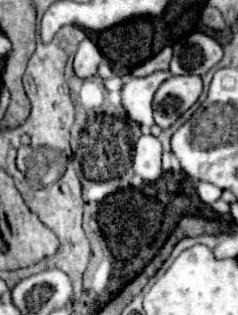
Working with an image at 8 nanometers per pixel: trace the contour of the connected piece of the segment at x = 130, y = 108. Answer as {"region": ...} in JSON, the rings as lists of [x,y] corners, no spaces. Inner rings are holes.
{"region":[[[157,71],[153,75],[147,77],[131,77],[131,81],[127,81],[123,85],[121,91],[121,101],[123,107],[127,111],[127,115],[137,121],[143,127],[151,127],[153,125],[153,109],[151,109],[151,99],[155,95],[155,91],[159,89],[159,85],[171,77],[171,71]]]}

